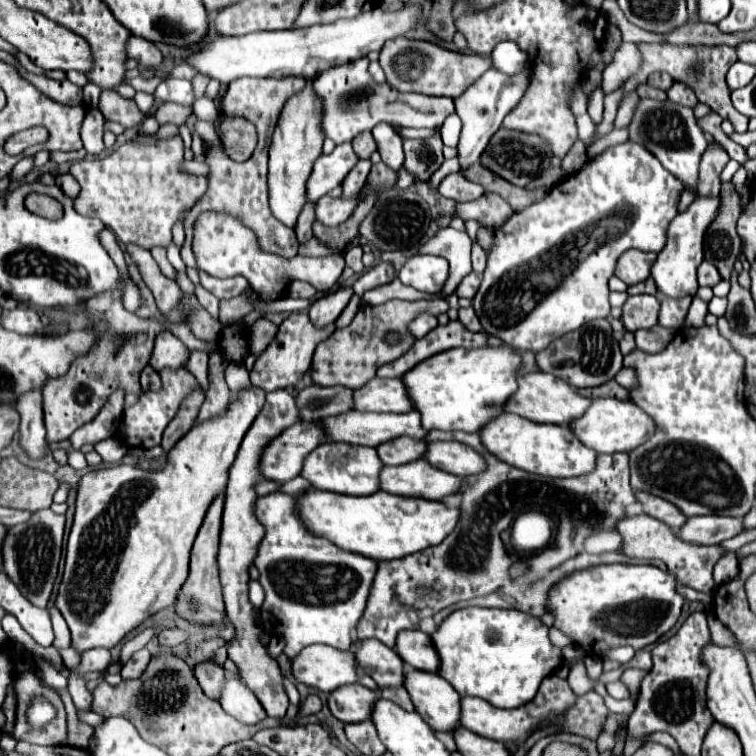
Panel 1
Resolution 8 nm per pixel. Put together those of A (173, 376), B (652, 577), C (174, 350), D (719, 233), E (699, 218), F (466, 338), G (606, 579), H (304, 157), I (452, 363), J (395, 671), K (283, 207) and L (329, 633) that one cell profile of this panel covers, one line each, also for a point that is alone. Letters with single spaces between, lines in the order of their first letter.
A
B G
C
D
E
F
H K
I
J
L

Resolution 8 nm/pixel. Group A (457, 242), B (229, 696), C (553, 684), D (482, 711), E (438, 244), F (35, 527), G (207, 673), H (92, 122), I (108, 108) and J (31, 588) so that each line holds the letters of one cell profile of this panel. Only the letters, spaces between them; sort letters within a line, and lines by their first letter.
A E
B
C D
F J
G
H
I

